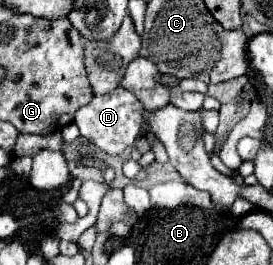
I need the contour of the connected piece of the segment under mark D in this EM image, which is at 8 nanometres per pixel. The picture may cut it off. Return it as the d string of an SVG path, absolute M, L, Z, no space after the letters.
M115 88L109 94L95 96L87 106L79 108L75 114L75 124L79 126L81 136L107 154L121 154L125 148L129 148L141 132L141 122L143 122L143 104L135 94L123 88Z

